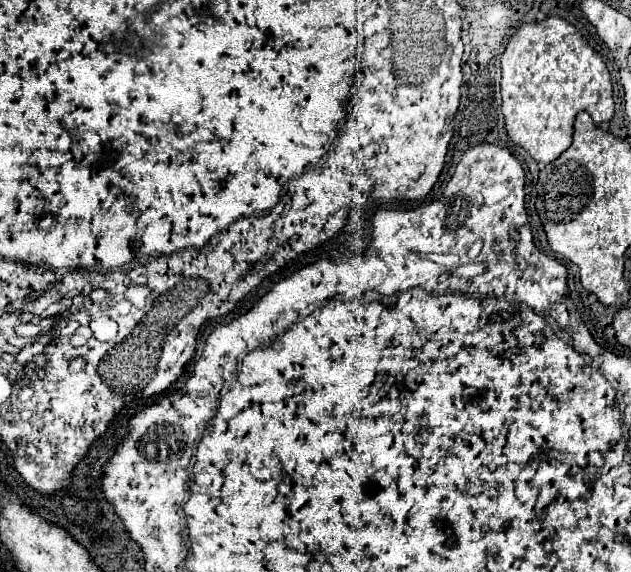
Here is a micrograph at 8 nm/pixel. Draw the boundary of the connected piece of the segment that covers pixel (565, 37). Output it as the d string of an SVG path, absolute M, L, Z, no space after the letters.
M548 16L542 22L522 24L518 32L510 36L502 54L502 114L512 142L528 150L536 162L552 162L570 146L574 118L582 110L592 116L594 124L614 116L612 82L602 56L586 42L574 24L560 16Z

